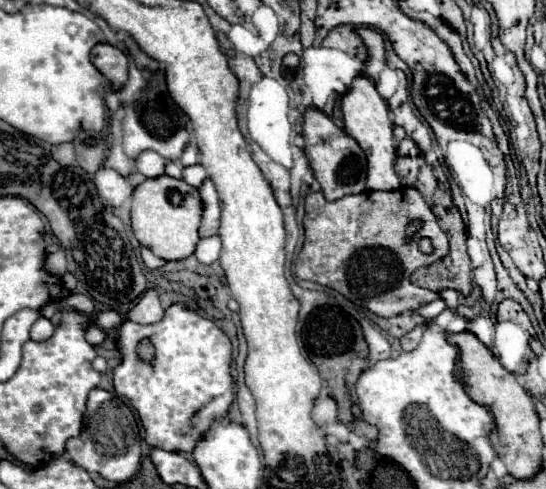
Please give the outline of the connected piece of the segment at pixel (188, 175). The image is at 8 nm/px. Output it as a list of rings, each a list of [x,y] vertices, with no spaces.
[[[201,164],[197,166],[189,166],[183,170],[183,180],[189,184],[189,186],[195,186],[195,190],[199,190],[203,186],[203,182],[207,180],[207,172]]]

